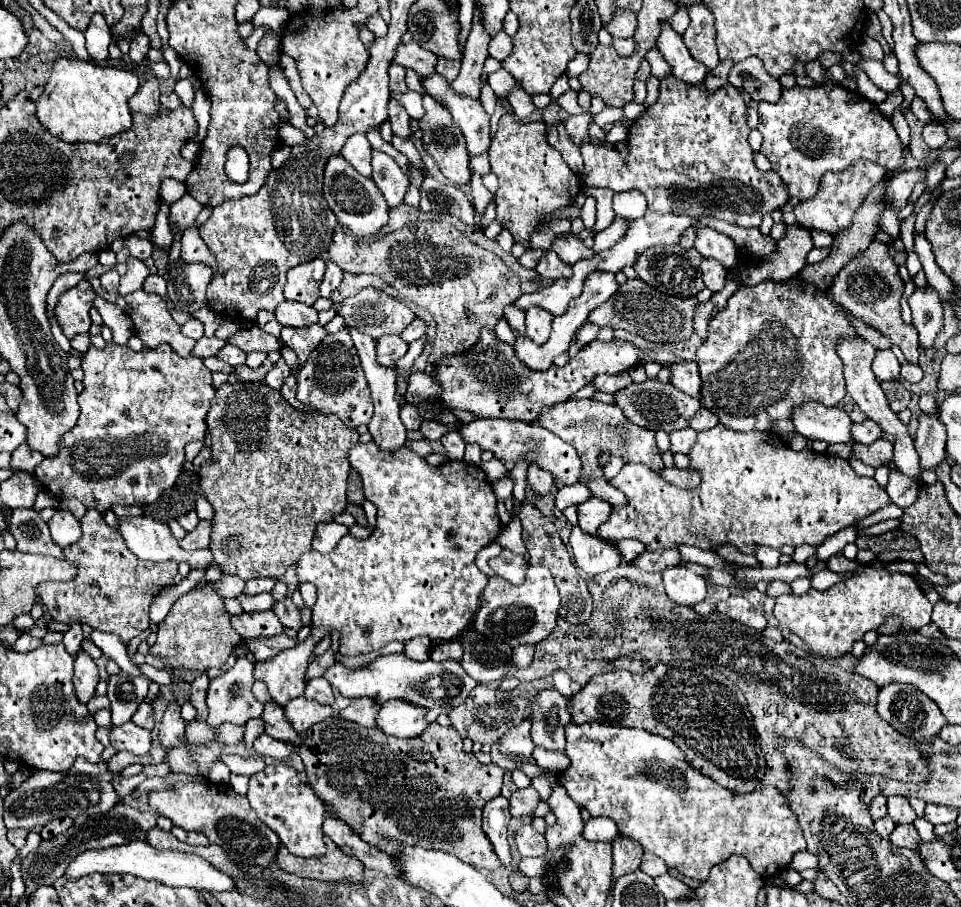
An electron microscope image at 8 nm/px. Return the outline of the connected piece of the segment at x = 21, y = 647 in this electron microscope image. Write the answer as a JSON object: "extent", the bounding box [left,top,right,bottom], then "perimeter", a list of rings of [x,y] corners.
{"extent":[11,633,43,653],"perimeter":[[[21,633],[21,637],[17,639],[17,643],[15,643],[11,649],[13,649],[13,651],[19,651],[19,653],[25,653],[25,651],[31,651],[31,649],[35,649],[35,647],[39,647],[39,645],[43,645],[41,639],[33,639],[33,637],[29,637],[27,633]]]}

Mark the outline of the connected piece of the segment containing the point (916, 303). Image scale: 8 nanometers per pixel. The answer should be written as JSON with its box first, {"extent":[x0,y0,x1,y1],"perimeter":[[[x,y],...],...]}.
{"extent":[909,287,943,349],"perimeter":[[[919,287],[909,297],[909,307],[913,311],[913,325],[919,331],[919,343],[931,349],[939,329],[943,327],[943,309],[939,295],[931,293],[929,287]]]}

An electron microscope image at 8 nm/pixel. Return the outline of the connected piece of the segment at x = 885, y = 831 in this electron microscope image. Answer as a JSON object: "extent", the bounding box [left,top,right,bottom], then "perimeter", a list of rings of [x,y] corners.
{"extent":[875,815,895,839],"perimeter":[[[885,815],[885,817],[881,817],[881,819],[877,819],[875,821],[875,831],[883,837],[883,839],[887,839],[889,837],[889,833],[895,829],[895,823],[891,821],[891,817],[889,815]]]}

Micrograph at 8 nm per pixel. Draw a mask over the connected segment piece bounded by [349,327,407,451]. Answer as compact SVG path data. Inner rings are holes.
M351 327L349 333L351 333L355 349L359 353L359 359L361 359L369 389L371 389L371 399L373 399L373 405L375 405L375 413L369 421L369 433L373 435L373 441L383 451L395 451L405 443L405 433L407 433L407 429L403 427L403 423L399 419L399 401L397 401L397 395L395 395L395 371L377 365L377 361L375 361L375 339L373 337L367 337L365 333L359 333L355 327Z

